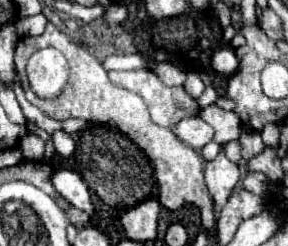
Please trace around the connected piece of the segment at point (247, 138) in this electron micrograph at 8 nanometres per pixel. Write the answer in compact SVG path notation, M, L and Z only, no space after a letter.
M243 130L239 136L239 144L241 144L241 158L245 158L245 160L261 154L267 148L261 140L261 134L253 132L253 130Z

